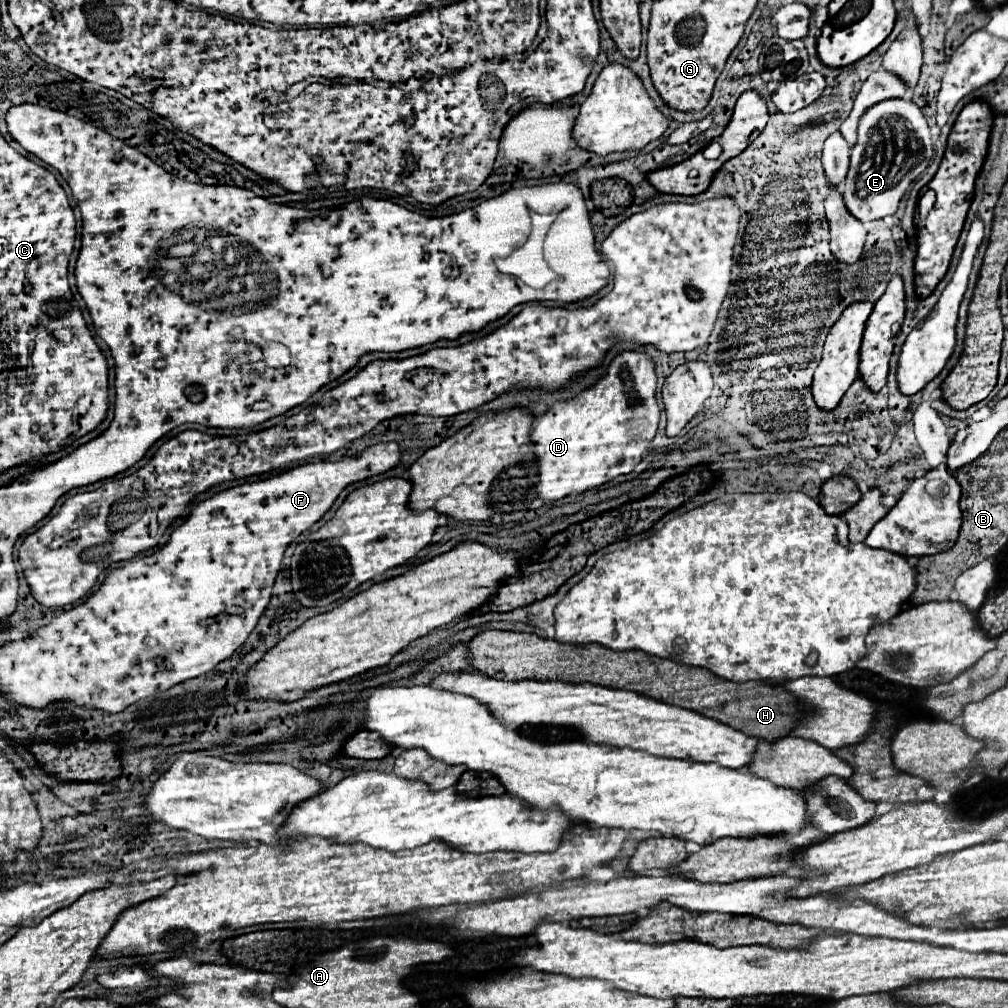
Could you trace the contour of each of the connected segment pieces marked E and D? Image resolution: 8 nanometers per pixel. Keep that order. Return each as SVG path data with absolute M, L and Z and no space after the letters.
M890 99L872 105L858 123L858 145L850 153L850 169L844 181L848 211L860 221L872 221L896 213L912 181L932 161L932 139L922 109L910 99Z
M622 351L618 353L610 365L606 375L596 381L592 387L584 389L576 397L568 401L556 401L544 415L540 415L534 423L532 439L536 443L538 457L538 497L548 501L562 499L570 493L582 493L592 487L600 487L602 483L634 471L640 463L642 455L648 451L650 441L658 429L660 407L656 401L656 365L654 359L644 351Z

